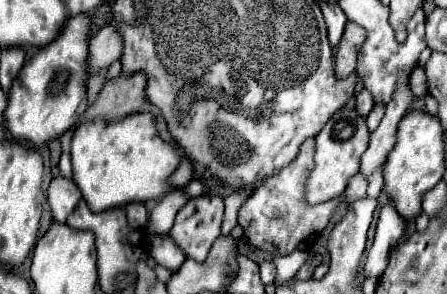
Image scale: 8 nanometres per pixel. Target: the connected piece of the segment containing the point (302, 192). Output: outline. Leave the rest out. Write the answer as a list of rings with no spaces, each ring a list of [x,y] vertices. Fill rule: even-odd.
[[[310,137],[300,145],[300,153],[290,165],[266,177],[252,191],[250,199],[242,205],[238,215],[238,223],[244,229],[244,239],[250,245],[272,257],[284,257],[290,255],[292,251],[312,249],[316,239],[328,227],[332,215],[342,205],[342,197],[338,197],[328,205],[310,205],[306,201],[306,181],[312,169],[314,169],[314,139]]]

